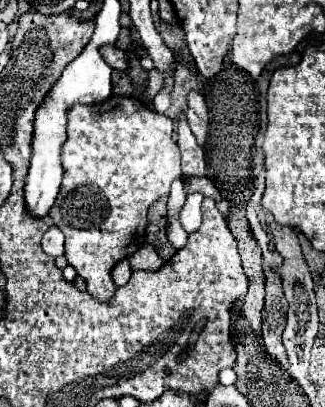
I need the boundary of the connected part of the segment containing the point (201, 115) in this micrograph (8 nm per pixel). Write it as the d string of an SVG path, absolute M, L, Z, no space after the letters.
M191 91L187 96L188 109L186 110L186 119L190 123L192 133L196 135L198 145L202 147L208 137L208 105L204 96L197 92Z

